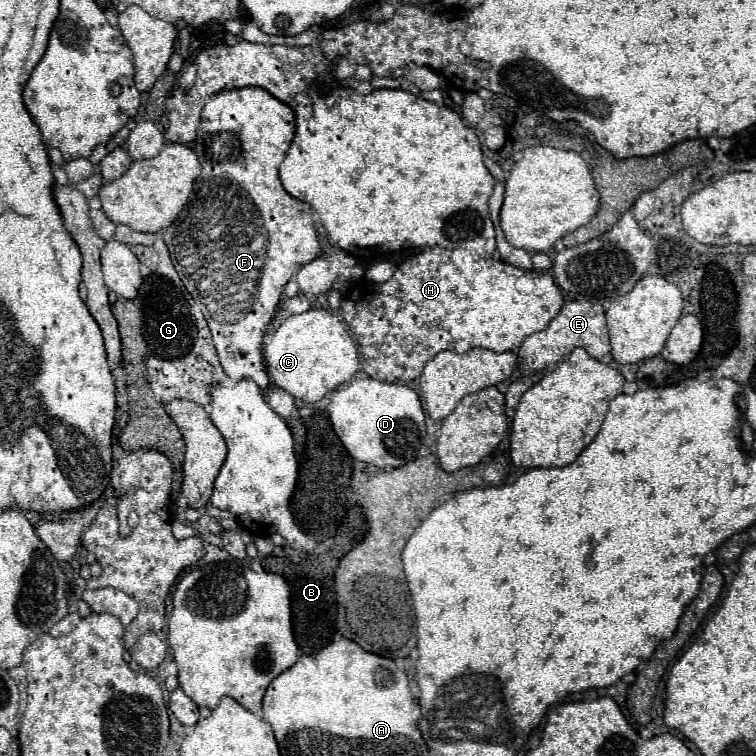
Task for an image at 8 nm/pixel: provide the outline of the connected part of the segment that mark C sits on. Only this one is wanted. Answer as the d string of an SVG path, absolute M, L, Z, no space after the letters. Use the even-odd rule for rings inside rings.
M324 291L320 295L306 295L310 299L310 309L306 313L288 313L286 309L288 299L282 300L263 338L263 347L270 381L276 387L288 391L294 399L300 399L310 406L320 405L318 402L324 401L324 404L321 404L327 405L328 413L330 395L336 389L346 387L350 379L364 377L366 373L362 371L356 341L342 327L342 321L330 315L327 309L313 307L312 302L327 292Z

